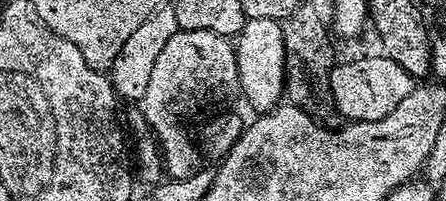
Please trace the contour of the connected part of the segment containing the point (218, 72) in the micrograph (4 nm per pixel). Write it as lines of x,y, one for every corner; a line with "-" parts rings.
177,29
174,37
166,41
162,53
158,53
158,61
154,61
154,70
150,73
146,93
142,96
142,114
147,130
153,131
151,134
159,144
163,170
169,180
190,177
202,163
202,155
193,136
191,139
184,128
184,118
211,95
235,92
239,82
236,49
229,36
202,29

